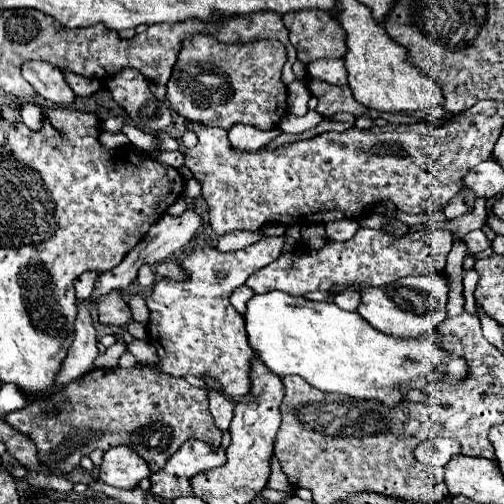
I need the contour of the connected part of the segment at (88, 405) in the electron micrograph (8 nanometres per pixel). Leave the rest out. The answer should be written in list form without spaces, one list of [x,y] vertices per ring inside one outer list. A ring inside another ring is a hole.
[[[135,365],[131,369],[93,369],[85,375],[81,375],[77,381],[69,383],[69,387],[61,389],[57,395],[51,397],[51,403],[37,401],[23,407],[21,411],[13,411],[13,415],[7,415],[5,421],[11,427],[17,427],[17,431],[29,435],[39,449],[39,459],[47,467],[53,469],[53,475],[29,475],[29,483],[39,489],[51,489],[51,491],[63,491],[69,493],[73,485],[63,479],[65,471],[73,471],[73,467],[79,465],[83,455],[89,455],[93,449],[107,449],[115,447],[115,443],[127,443],[133,447],[149,465],[151,473],[157,473],[165,467],[167,459],[189,439],[203,439],[205,443],[219,447],[221,445],[221,431],[215,427],[213,417],[209,413],[209,393],[203,387],[193,387],[185,379],[155,371],[153,367]],[[51,403],[57,403],[57,413],[45,413],[49,411]]]

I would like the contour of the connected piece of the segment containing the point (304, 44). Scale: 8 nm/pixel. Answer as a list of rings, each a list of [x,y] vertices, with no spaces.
[[[303,9],[303,11],[285,13],[281,19],[283,19],[285,27],[289,29],[289,39],[291,39],[291,45],[297,49],[299,61],[303,61],[305,65],[309,65],[315,59],[323,59],[323,57],[327,57],[327,59],[345,57],[345,53],[347,53],[345,31],[333,13],[319,11],[319,9]]]

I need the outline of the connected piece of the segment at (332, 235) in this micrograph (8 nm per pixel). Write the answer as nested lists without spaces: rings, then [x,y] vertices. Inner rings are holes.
[[[341,219],[341,221],[333,221],[333,223],[325,225],[327,237],[331,241],[347,241],[357,229],[359,229],[359,225],[353,219]]]

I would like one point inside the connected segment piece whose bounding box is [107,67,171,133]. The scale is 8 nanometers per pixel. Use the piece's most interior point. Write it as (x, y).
(131, 90)

